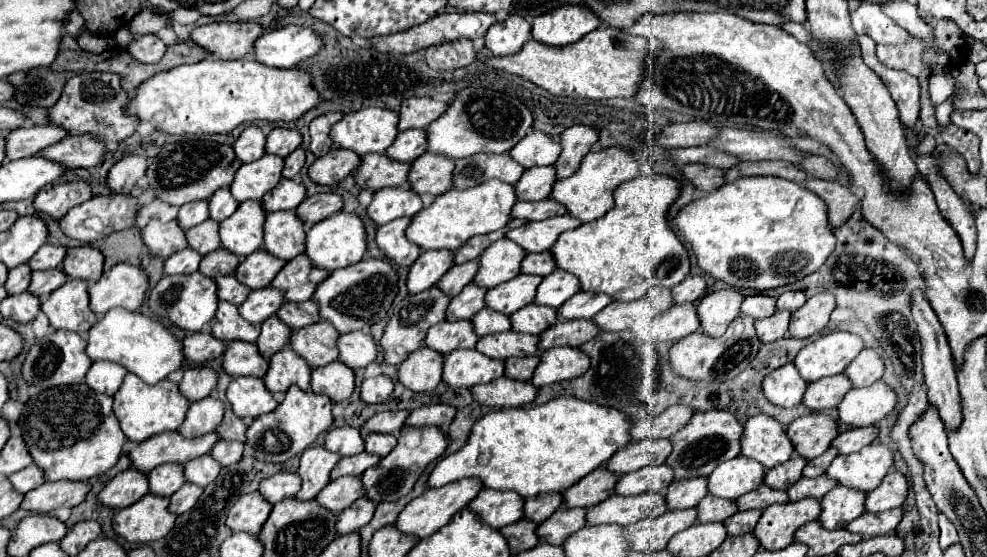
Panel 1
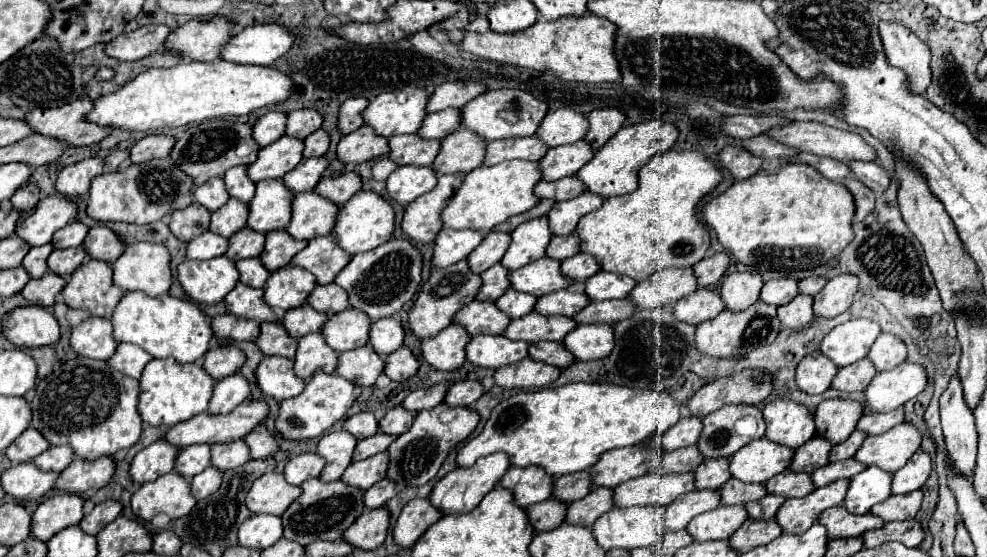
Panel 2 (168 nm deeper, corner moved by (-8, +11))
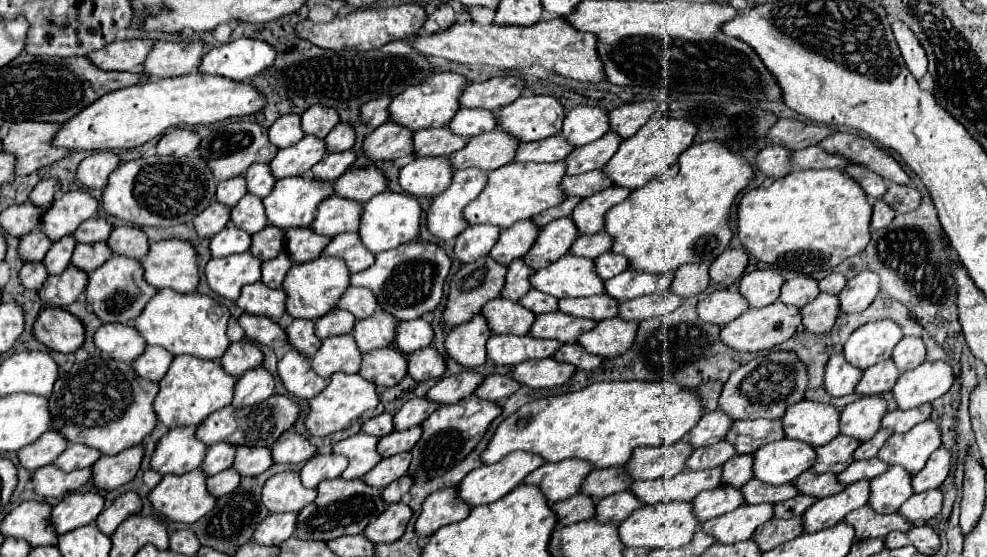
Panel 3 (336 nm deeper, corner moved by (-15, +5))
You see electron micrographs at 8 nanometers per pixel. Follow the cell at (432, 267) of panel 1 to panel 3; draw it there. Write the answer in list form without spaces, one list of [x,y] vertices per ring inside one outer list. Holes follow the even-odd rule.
[[[467,227],[465,231],[461,231],[455,239],[455,257],[461,263],[471,263],[477,261],[479,257],[485,257],[491,247],[495,245],[499,237],[499,227]]]

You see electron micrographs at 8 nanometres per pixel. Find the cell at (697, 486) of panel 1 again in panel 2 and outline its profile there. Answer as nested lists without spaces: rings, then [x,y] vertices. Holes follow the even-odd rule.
[[[718,457],[704,461],[696,469],[696,489],[720,489],[732,475],[728,473],[728,459]]]

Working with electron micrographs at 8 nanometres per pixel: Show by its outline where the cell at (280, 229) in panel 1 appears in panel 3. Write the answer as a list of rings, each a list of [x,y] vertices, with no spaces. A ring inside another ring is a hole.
[[[327,197],[319,207],[315,221],[309,225],[317,235],[335,237],[339,233],[355,233],[359,229],[361,203],[343,199],[343,197]]]

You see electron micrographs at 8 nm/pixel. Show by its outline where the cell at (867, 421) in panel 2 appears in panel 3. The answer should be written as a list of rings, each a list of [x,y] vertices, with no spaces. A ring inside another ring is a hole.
[[[919,405],[915,409],[909,409],[909,411],[891,411],[887,413],[883,419],[881,419],[881,427],[883,429],[893,429],[893,433],[905,433],[909,431],[911,427],[915,427],[917,423],[929,419],[929,413],[931,413],[931,405]]]

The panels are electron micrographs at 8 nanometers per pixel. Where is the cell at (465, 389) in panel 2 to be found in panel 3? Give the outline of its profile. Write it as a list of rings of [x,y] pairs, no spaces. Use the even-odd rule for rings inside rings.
[[[489,375],[483,379],[483,383],[475,389],[475,395],[479,399],[487,399],[493,403],[503,403],[509,395],[513,395],[521,385],[515,383],[509,375]]]

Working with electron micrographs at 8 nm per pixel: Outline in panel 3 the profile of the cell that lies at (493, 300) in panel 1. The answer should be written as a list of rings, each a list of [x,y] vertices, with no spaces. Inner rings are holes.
[[[563,255],[559,261],[545,269],[535,271],[529,277],[533,289],[547,295],[599,295],[603,293],[603,281],[595,275],[593,261],[585,257]]]

